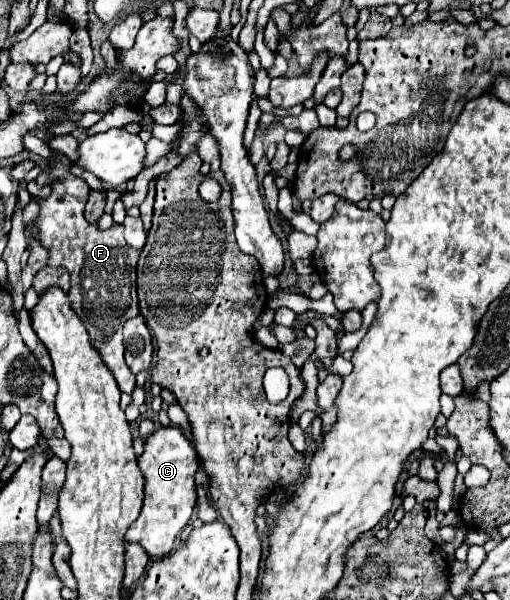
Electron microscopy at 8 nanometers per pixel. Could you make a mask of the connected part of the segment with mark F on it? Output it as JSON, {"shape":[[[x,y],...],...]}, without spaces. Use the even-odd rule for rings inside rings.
{"shape":[[[54,150],[53,153],[56,159],[49,163],[51,170],[41,172],[36,180],[41,187],[50,184],[51,192],[48,198],[34,198],[34,202],[40,206],[34,226],[38,230],[40,244],[48,250],[48,266],[62,266],[72,278],[68,298],[74,312],[86,324],[92,346],[98,350],[102,362],[116,378],[118,388],[126,394],[132,394],[132,388],[136,386],[136,374],[132,374],[124,362],[122,324],[140,314],[136,296],[136,262],[140,250],[134,250],[126,244],[120,224],[112,224],[112,228],[100,232],[98,224],[90,224],[84,218],[84,206],[90,188],[82,178],[70,174],[70,162],[65,156]]]}

